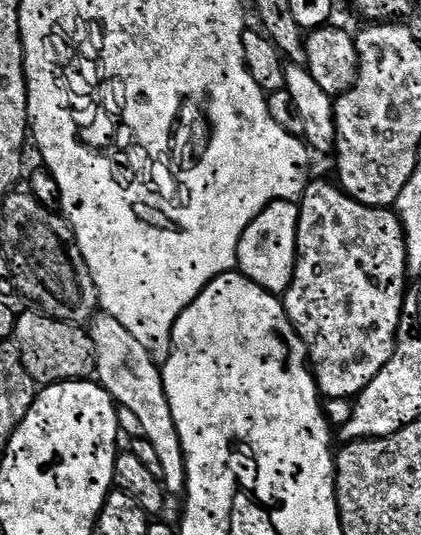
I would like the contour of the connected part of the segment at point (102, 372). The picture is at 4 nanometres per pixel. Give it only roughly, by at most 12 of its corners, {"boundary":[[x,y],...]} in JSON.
{"boundary":[[113,316],[89,323],[94,377],[133,412],[164,468],[187,484],[163,371]]}

